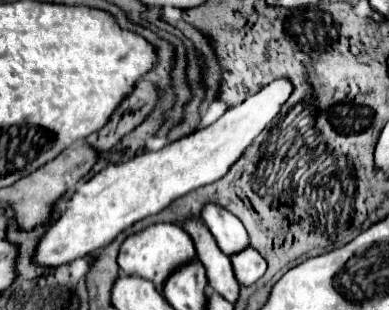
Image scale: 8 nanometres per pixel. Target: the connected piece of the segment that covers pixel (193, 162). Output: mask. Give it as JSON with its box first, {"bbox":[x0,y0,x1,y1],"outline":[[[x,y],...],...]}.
{"bbox":[32,79,290,267],"outline":[[[276,79],[244,103],[228,109],[206,129],[190,133],[160,151],[142,153],[126,163],[104,167],[92,179],[80,183],[72,199],[62,205],[60,215],[50,221],[40,237],[32,261],[40,267],[60,267],[78,257],[96,253],[100,247],[110,245],[118,233],[132,227],[136,221],[160,213],[174,199],[202,185],[218,181],[240,159],[244,149],[250,147],[266,123],[278,115],[290,93],[290,81]]]}

